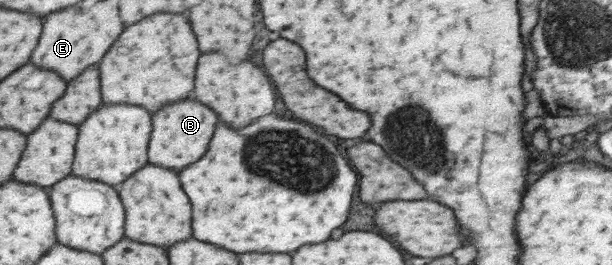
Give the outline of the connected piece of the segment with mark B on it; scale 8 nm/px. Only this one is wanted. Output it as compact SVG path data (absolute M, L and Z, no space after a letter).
M184 100L172 106L166 106L160 110L160 114L154 114L154 132L152 135L152 162L156 166L166 166L172 170L186 168L188 164L194 164L200 160L210 144L210 138L214 134L218 116L204 104L196 100Z

